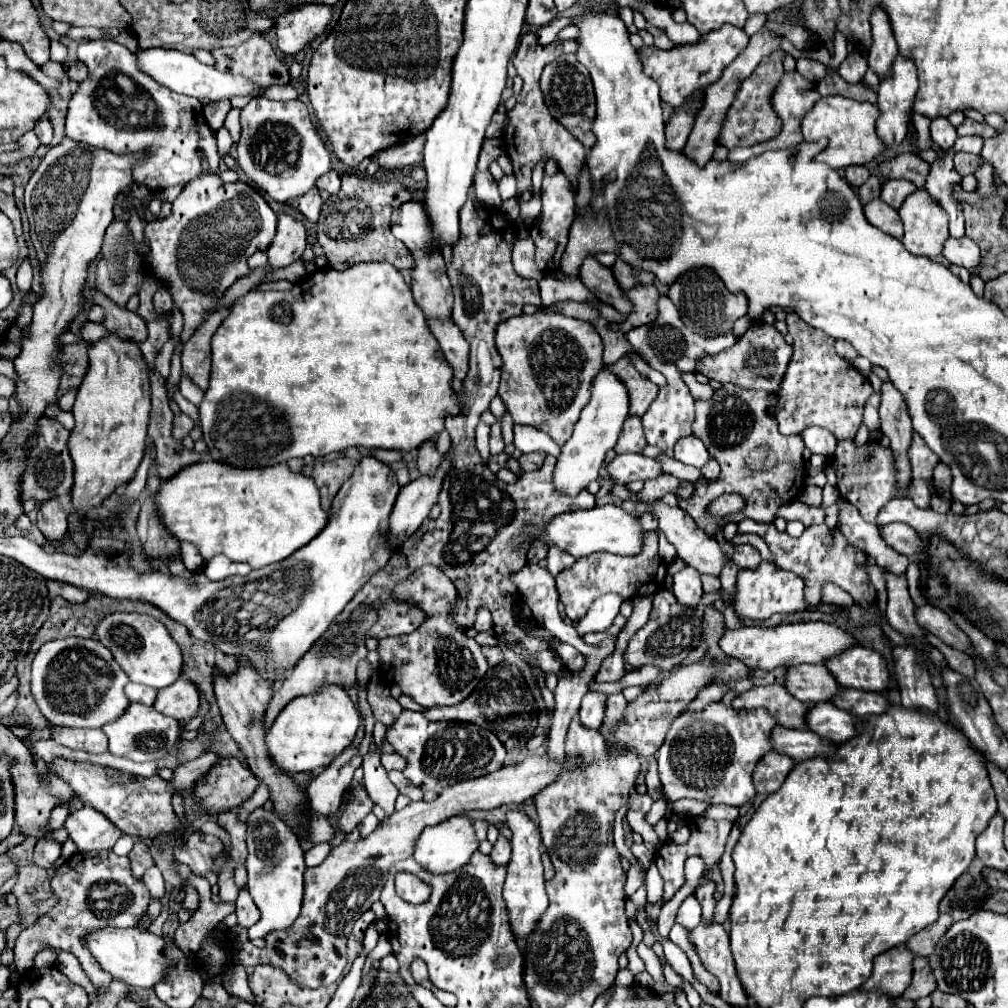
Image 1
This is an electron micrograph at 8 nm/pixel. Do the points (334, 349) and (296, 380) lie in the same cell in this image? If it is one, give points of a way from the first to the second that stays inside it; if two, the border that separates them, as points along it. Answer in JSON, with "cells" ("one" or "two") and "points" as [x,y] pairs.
{"cells":"one","points":[[303,367]]}

